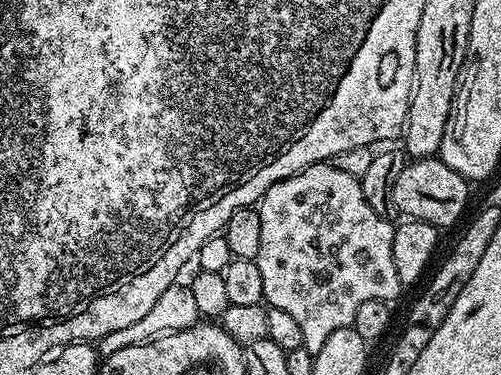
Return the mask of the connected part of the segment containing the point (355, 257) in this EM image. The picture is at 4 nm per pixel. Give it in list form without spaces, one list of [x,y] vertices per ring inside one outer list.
[[[335,163],[310,165],[268,187],[257,208],[261,215],[261,251],[254,261],[261,271],[263,301],[272,309],[285,311],[300,325],[304,349],[321,351],[333,331],[352,328],[361,303],[395,303],[398,299],[401,286],[397,267],[393,267],[395,225],[369,207],[362,180],[356,174],[354,177],[338,169]]]

